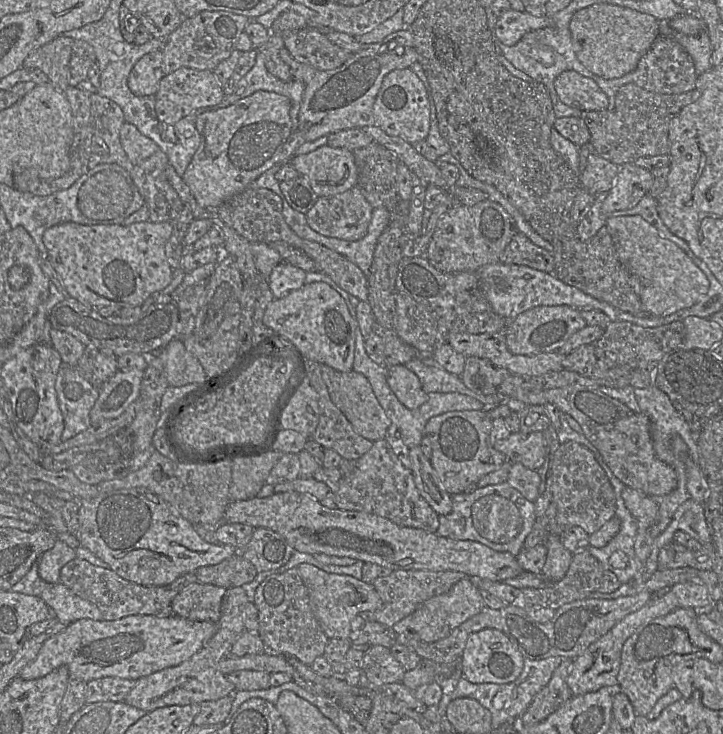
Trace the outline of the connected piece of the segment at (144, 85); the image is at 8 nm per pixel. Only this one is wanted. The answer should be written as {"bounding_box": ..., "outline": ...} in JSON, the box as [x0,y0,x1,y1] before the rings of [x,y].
{"bounding_box":[128,50,164,96],"outline":[[[155,50],[134,65],[128,77],[128,87],[136,96],[155,96],[164,76],[163,51]]]}

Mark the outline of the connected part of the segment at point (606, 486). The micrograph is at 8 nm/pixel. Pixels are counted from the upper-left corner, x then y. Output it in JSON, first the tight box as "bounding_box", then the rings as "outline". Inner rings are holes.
{"bounding_box":[551,441,615,535],"outline":[[[574,441],[560,444],[551,461],[551,476],[552,500],[557,510],[556,524],[562,534],[571,526],[579,526],[591,535],[615,516],[614,488],[594,454],[585,446]]]}

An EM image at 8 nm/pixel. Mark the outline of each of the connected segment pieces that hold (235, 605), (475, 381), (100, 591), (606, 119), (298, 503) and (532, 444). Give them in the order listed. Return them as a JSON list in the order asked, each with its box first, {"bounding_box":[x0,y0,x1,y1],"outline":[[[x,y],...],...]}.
[{"bounding_box":[124,587,248,713],"outline":[[[242,587],[228,588],[221,602],[217,631],[207,644],[178,666],[169,667],[136,680],[134,688],[124,702],[148,713],[167,706],[200,705],[203,702],[216,701],[228,696],[231,692],[237,692],[235,686],[220,672],[218,664],[223,657],[230,654],[233,643],[245,631],[243,611],[248,602]]]},{"bounding_box":[460,356,511,395],"outline":[[[469,356],[460,378],[471,391],[483,395],[495,395],[499,385],[511,375],[504,369],[495,366],[489,360]]]},{"bounding_box":[60,558,197,621],"outline":[[[75,558],[66,563],[60,571],[60,582],[74,594],[85,599],[100,610],[105,621],[114,621],[131,615],[170,617],[174,597],[188,585],[197,582],[194,572],[181,575],[165,586],[143,586],[120,577],[110,568],[95,566],[87,560]]]},{"bounding_box":[580,83,700,165],"outline":[[[629,83],[616,93],[613,110],[582,111],[580,118],[589,130],[589,143],[596,154],[616,165],[634,163],[640,157],[669,154],[668,133],[671,119],[699,96],[700,93],[695,88],[684,93],[661,94]]]},{"bounding_box":[223,492,524,582],"outline":[[[283,492],[265,498],[231,501],[223,522],[268,528],[283,536],[298,552],[348,557],[391,570],[455,571],[471,579],[494,582],[503,582],[524,572],[517,558],[509,552],[495,551],[476,541],[453,540],[421,529],[398,526],[373,514],[329,509],[308,493]]]},{"bounding_box":[492,431,546,471],"outline":[[[539,431],[511,433],[507,438],[496,441],[492,446],[495,450],[503,453],[508,461],[520,463],[531,470],[537,471],[543,465],[546,457],[546,440],[543,432]]]}]

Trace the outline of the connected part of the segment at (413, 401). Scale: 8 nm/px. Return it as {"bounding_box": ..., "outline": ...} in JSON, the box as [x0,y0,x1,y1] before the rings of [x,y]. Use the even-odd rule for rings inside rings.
{"bounding_box":[386,365,428,410],"outline":[[[405,365],[389,367],[386,380],[397,399],[410,410],[417,409],[428,399],[418,377]]]}

